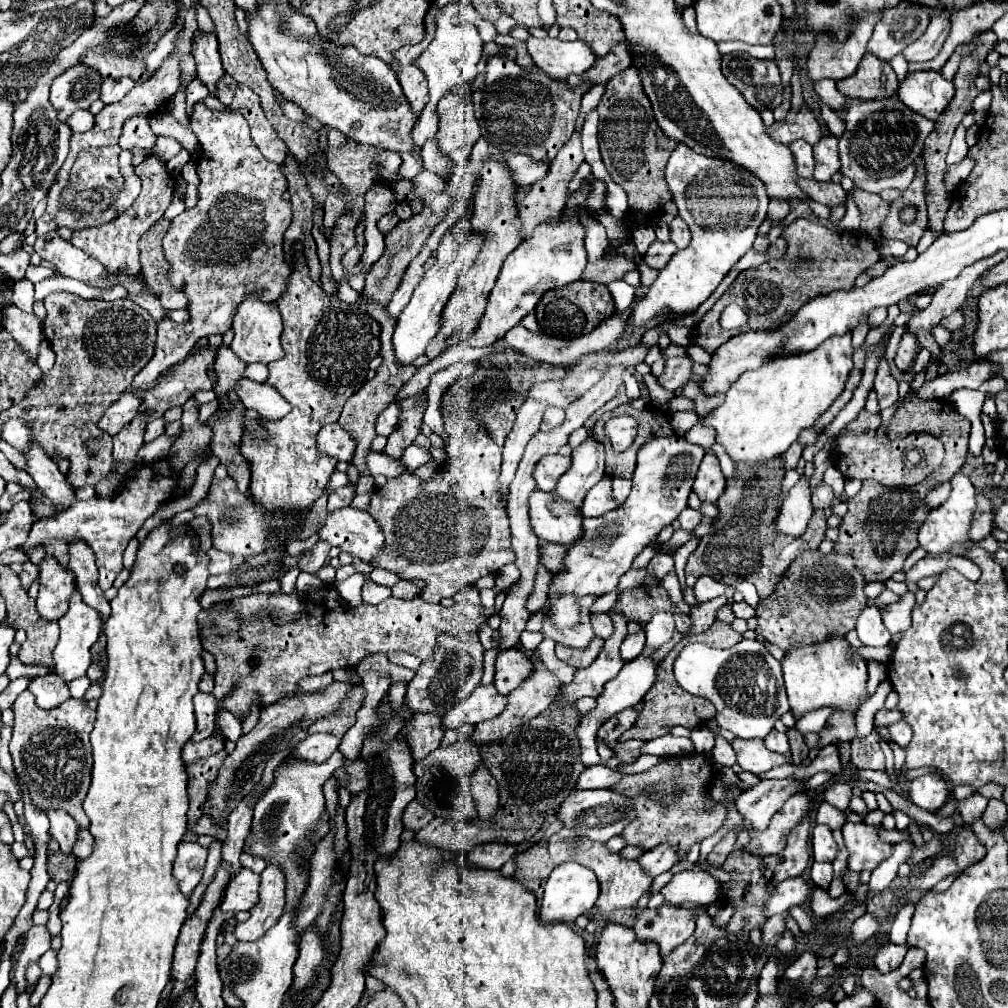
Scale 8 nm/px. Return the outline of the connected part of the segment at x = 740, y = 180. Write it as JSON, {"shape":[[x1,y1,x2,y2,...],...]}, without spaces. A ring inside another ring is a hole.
{"shape":[[679,144,667,162,665,178,679,216,691,230,691,242,685,250,671,256,669,264,651,284,647,298,635,302,627,332,643,326,663,308,671,308,673,312,691,312,701,306,721,284,731,266,753,248,759,226,767,216,769,196,763,182,753,172,747,172,729,160,705,158,689,146]]}

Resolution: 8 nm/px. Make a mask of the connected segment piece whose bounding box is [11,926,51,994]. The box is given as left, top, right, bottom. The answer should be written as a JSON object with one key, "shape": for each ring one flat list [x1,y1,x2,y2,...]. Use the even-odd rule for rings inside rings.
{"shape":[[33,926,25,936,23,936,23,950,17,952,13,958,17,960,15,968,11,970,11,980,15,982,17,994,21,994,27,986,27,978,25,978,25,970,29,966,29,962,37,962,51,944,51,934,47,932,45,926]]}

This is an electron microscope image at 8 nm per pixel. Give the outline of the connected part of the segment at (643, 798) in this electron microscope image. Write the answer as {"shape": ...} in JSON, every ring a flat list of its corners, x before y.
{"shape":[[695,754,663,758,661,764,647,772,623,776,623,780,613,786,613,790,621,792,623,796,629,796,635,802,637,818,625,828,621,836,627,840,627,844,643,848,655,848,657,844,665,842,679,844,679,854,681,858,685,858,691,844,711,836,727,818,727,810,723,808,723,804,709,812,703,810,705,798,709,798,713,776,715,772,711,762]]}

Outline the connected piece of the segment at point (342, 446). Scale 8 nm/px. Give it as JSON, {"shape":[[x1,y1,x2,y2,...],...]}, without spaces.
{"shape":[[335,422,335,424,325,424,321,428,321,432,317,436,317,446,323,452,327,452,329,456,343,460,343,462,349,462,353,458,357,444,355,444,353,436]]}

